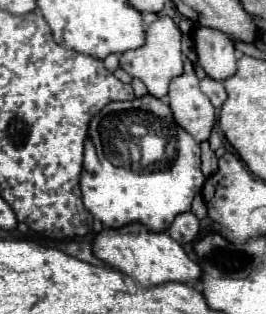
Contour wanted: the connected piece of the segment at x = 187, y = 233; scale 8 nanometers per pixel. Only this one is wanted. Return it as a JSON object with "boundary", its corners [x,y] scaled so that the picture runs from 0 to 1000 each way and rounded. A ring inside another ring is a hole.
{"boundary":[[[695,672],[695,678],[673,678],[650,704],[650,717],[635,723],[635,748],[665,768],[665,774],[711,774],[726,768],[726,755],[741,748],[741,736],[752,729],[752,704],[718,678],[718,672]]]}

